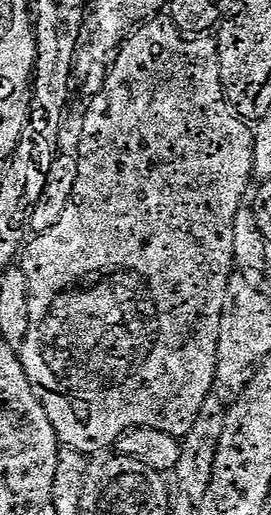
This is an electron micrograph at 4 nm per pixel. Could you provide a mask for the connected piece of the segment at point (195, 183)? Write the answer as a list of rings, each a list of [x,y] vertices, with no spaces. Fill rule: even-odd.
[[[154,17],[137,28],[118,51],[118,59],[110,70],[100,91],[92,96],[93,104],[85,111],[85,120],[81,123],[81,140],[77,143],[75,154],[77,156],[79,175],[75,183],[72,202],[67,205],[66,212],[53,229],[41,234],[34,234],[28,240],[23,254],[19,259],[19,266],[27,277],[29,286],[29,325],[39,325],[47,313],[47,307],[57,293],[59,297],[69,293],[89,293],[113,277],[119,275],[137,275],[147,291],[149,299],[159,301],[163,317],[131,317],[121,319],[115,323],[113,319],[113,355],[115,347],[119,347],[121,355],[139,357],[135,363],[141,363],[129,373],[121,383],[87,391],[87,395],[63,395],[63,385],[57,379],[49,379],[49,373],[31,373],[33,391],[47,409],[47,417],[51,417],[51,425],[55,429],[58,440],[71,449],[84,451],[92,457],[106,449],[112,448],[123,433],[136,427],[150,427],[163,429],[163,433],[171,433],[184,437],[195,425],[195,417],[199,417],[199,409],[203,409],[203,401],[214,390],[217,378],[217,350],[219,349],[219,325],[223,317],[223,297],[227,297],[227,281],[235,274],[233,254],[235,253],[234,228],[235,215],[246,202],[250,194],[249,182],[254,182],[253,174],[253,131],[250,124],[242,119],[233,109],[233,104],[225,98],[225,86],[221,83],[221,62],[217,52],[217,40],[213,37],[186,37],[181,34],[172,18]]]

